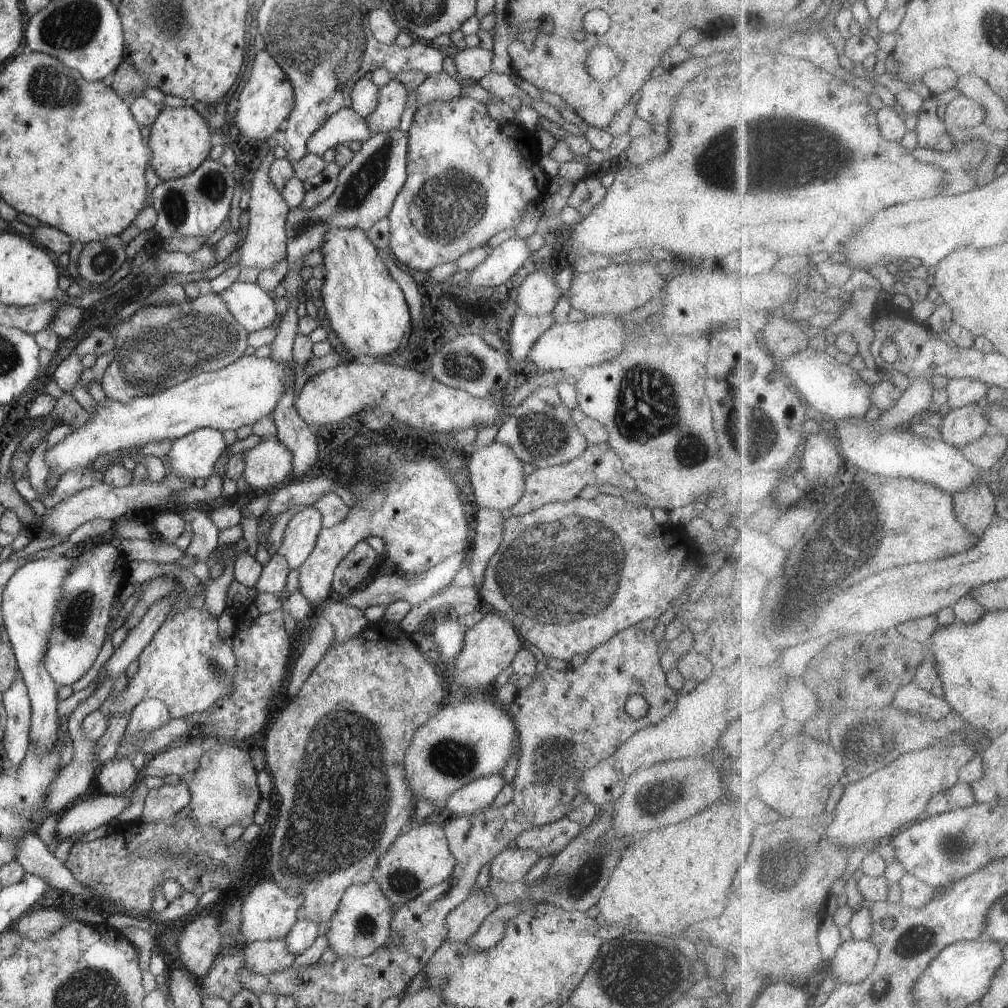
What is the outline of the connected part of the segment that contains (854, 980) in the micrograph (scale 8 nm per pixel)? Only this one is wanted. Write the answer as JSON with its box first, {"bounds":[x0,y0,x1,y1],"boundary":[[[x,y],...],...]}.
{"bounds":[829,939,881,984],"boundary":[[[850,939],[846,941],[837,958],[831,962],[829,974],[839,980],[840,984],[858,984],[868,980],[880,960],[881,950],[869,940]]]}

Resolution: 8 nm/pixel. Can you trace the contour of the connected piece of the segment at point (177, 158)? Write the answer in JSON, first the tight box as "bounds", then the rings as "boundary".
{"bounds":[150,103,215,180],"boundary":[[[191,103],[183,108],[164,108],[152,124],[150,132],[151,164],[160,180],[176,180],[194,172],[204,160],[215,143],[212,129]]]}

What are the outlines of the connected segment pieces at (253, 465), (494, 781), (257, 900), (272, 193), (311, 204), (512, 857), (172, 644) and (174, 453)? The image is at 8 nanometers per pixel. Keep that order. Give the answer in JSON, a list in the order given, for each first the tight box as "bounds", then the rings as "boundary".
[{"bounds":[243,437,292,494],"boundary":[[[265,437],[243,453],[244,480],[263,494],[278,490],[291,479],[292,460],[288,446],[282,446],[277,437]]]},{"bounds":[443,774,509,817],"boundary":[[[502,774],[484,776],[466,784],[456,790],[446,802],[443,808],[451,811],[452,817],[471,816],[480,810],[487,809],[494,802],[494,798],[509,784]]]},{"bounds":[239,880,304,943],"boundary":[[[264,880],[251,888],[240,906],[239,932],[248,943],[266,940],[282,940],[298,921],[298,910],[302,907],[304,896],[290,896],[286,889],[280,888],[276,882]]]},{"bounds":[235,148,290,272],"boundary":[[[273,148],[271,151],[268,152],[268,155],[262,159],[262,164],[260,164],[260,167],[258,168],[258,170],[256,170],[256,174],[254,174],[254,179],[252,180],[251,183],[251,190],[250,190],[250,206],[248,206],[248,214],[250,214],[250,225],[248,226],[248,234],[246,234],[246,240],[244,240],[244,244],[242,244],[242,247],[240,248],[240,258],[238,258],[238,264],[236,264],[235,267],[238,266],[238,268],[240,268],[240,270],[246,268],[246,269],[259,269],[261,272],[264,271],[265,269],[270,269],[270,268],[274,268],[274,266],[276,265],[276,263],[280,262],[283,259],[287,258],[287,237],[285,234],[285,225],[286,225],[286,218],[288,218],[288,214],[290,212],[290,208],[288,207],[288,204],[286,204],[286,200],[284,200],[284,198],[282,198],[281,193],[278,192],[278,190],[276,190],[276,188],[274,188],[270,178],[268,178],[268,168],[270,168],[270,164],[272,164],[272,162],[275,160],[275,156],[273,154]]]},{"bounds":[300,162,340,210],"boundary":[[[332,162],[327,164],[322,172],[304,181],[304,200],[300,202],[300,208],[302,210],[316,208],[320,202],[329,198],[337,186],[337,176],[340,172],[340,166]]]},{"bounds":[489,849,540,884],"boundary":[[[506,849],[489,862],[490,879],[506,884],[525,882],[524,876],[540,859],[536,850]]]},{"bounds":[97,608,236,719],"boundary":[[[188,608],[168,618],[158,628],[152,641],[139,657],[138,672],[128,679],[128,685],[116,696],[108,695],[97,708],[108,718],[126,714],[142,700],[159,699],[168,706],[173,719],[203,713],[210,704],[226,698],[234,690],[236,658],[232,637],[222,638],[218,632],[218,616],[206,608]]]},{"bounds":[167,430,226,483],"boundary":[[[196,430],[175,440],[167,454],[167,474],[186,478],[191,483],[202,483],[213,474],[215,464],[226,448],[220,430]]]}]

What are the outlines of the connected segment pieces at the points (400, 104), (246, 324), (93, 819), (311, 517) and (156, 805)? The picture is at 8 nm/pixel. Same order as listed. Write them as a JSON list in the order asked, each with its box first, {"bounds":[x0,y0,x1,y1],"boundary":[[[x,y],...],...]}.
[{"bounds":[366,78,408,135],"boundary":[[[393,78],[389,84],[379,88],[378,99],[376,110],[366,117],[372,135],[399,128],[408,100],[408,90]]]},{"bounds":[220,281,278,333],"boundary":[[[235,281],[220,292],[220,298],[226,300],[232,318],[248,333],[271,327],[278,318],[274,300],[257,282],[248,284]]]},{"bounds":[56,792,132,838],"boundary":[[[131,792],[122,795],[94,796],[90,800],[78,800],[60,813],[56,824],[58,838],[70,838],[109,825],[132,804]]]},{"bounds":[277,505,322,570],"boundary":[[[312,505],[290,519],[277,554],[286,558],[291,570],[300,569],[306,558],[314,551],[322,528],[322,514]]]},{"bounds":[142,778,190,822],"boundary":[[[181,778],[177,785],[163,785],[156,789],[150,789],[148,796],[144,798],[144,811],[142,822],[160,822],[168,816],[174,816],[190,803],[190,790],[186,780]]]}]

